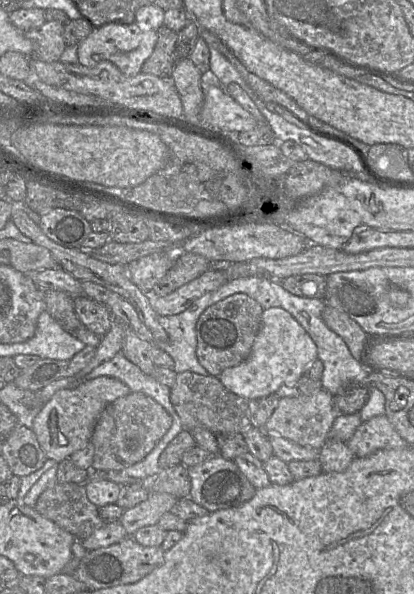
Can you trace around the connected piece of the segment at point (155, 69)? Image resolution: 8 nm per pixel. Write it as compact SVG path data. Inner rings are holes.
M165 25L156 31L158 40L152 54L142 65L141 72L161 78L170 78L176 64L177 33Z

